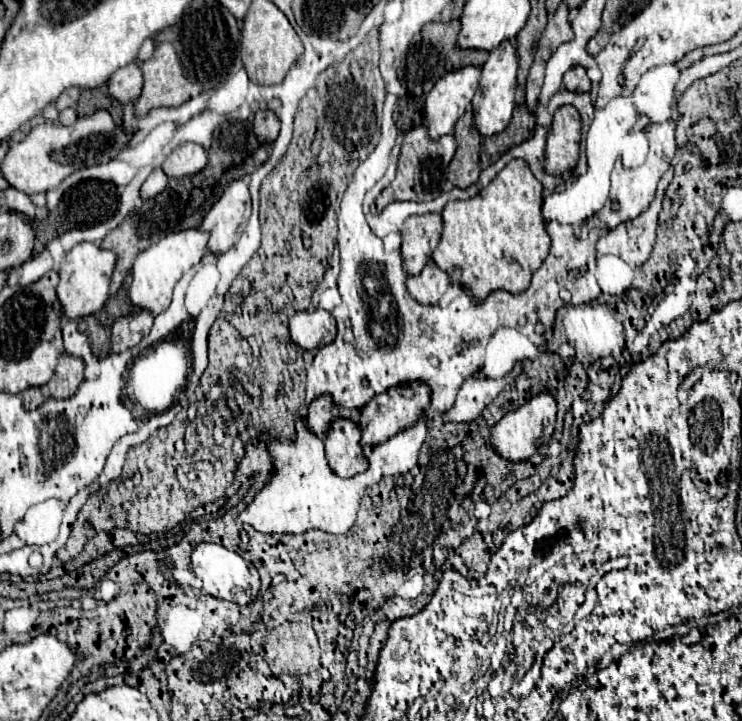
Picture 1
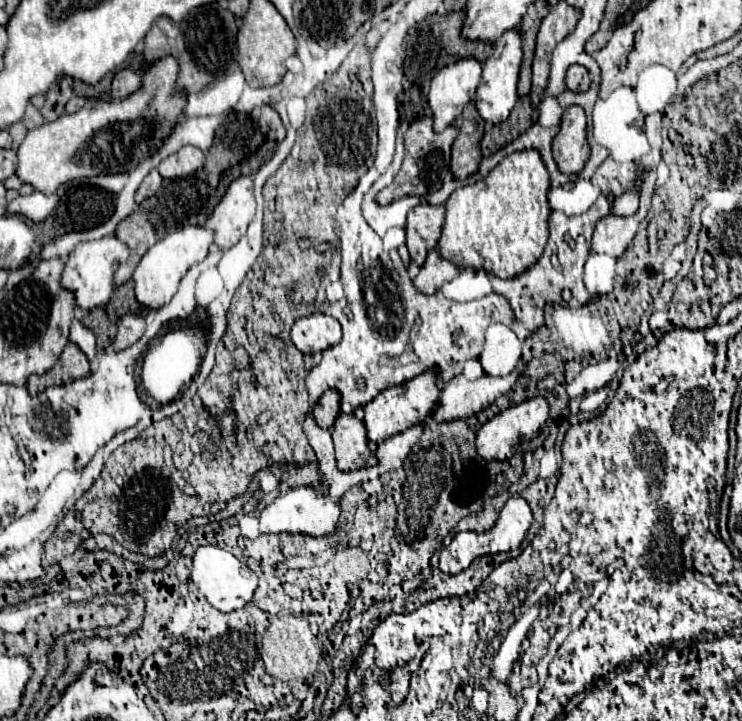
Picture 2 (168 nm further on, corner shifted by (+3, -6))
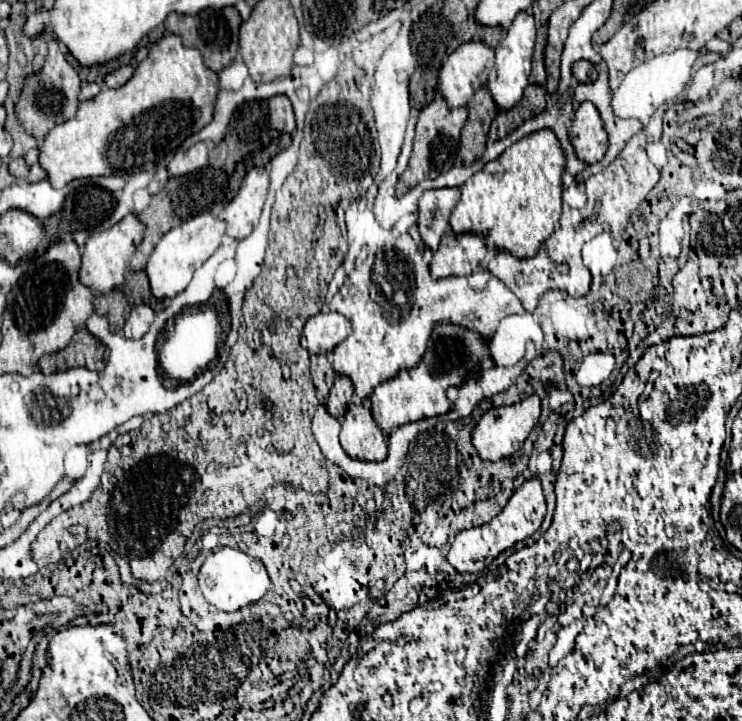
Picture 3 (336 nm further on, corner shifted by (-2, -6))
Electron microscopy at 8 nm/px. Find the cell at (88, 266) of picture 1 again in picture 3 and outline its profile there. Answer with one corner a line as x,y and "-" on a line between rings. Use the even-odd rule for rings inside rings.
127,214
121,222
117,222
109,230
93,234
83,248
83,264
81,264
79,280
85,286
89,286
91,290
103,292
103,294
111,292
113,288
121,288
121,284
125,280
127,266
131,262
131,256
137,250
139,242
143,240
143,232
145,232
145,226
137,218
137,214

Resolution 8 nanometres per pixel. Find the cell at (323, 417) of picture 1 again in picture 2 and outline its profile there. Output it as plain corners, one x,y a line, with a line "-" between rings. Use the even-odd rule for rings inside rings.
326,390
322,398
314,406
314,420
322,428
332,428
336,416
340,412
340,396
336,390

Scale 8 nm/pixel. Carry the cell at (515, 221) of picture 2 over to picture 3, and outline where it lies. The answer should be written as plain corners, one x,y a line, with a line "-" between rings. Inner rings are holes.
543,128
527,134
461,186
461,198
451,214
451,228
455,232
485,234
491,248
531,258
559,222
563,172
565,152
553,130

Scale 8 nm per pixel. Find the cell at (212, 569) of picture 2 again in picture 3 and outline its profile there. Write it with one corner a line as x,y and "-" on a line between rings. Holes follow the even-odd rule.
219,548
217,552
211,552
207,560
203,562
201,572
199,572
199,584
209,604
213,604
215,608
223,612
233,612
233,610
239,610
241,606
257,602
269,590
271,580
261,560
247,556
241,550

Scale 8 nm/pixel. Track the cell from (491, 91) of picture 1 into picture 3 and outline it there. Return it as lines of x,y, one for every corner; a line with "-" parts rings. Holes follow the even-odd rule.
519,12
513,24
507,28
507,36
501,40
501,44
495,48
495,66
489,74
489,92
499,108
513,108
521,96
523,90
529,84
531,74
531,58
533,58
533,46
535,46
535,20
529,12

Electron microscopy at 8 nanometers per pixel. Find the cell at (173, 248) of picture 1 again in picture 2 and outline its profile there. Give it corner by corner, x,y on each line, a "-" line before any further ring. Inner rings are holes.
188,226
188,228
180,228
168,236
164,236
162,240
158,240
138,262
136,270
134,270
134,294
136,300
152,310
162,308
164,304
168,304
172,300
172,296
178,290
178,284
182,280
182,276
190,270
190,266
202,262
208,254
208,248
214,240
214,232
204,228
204,226

